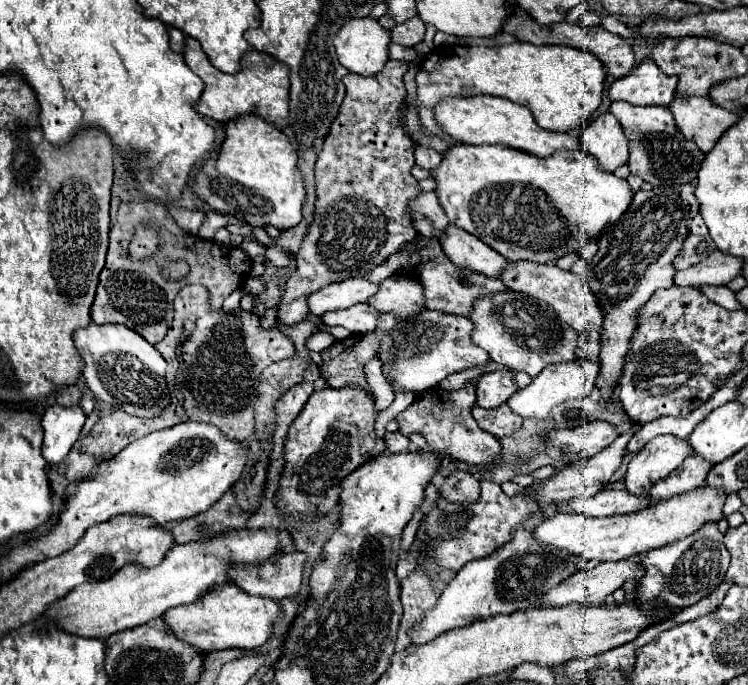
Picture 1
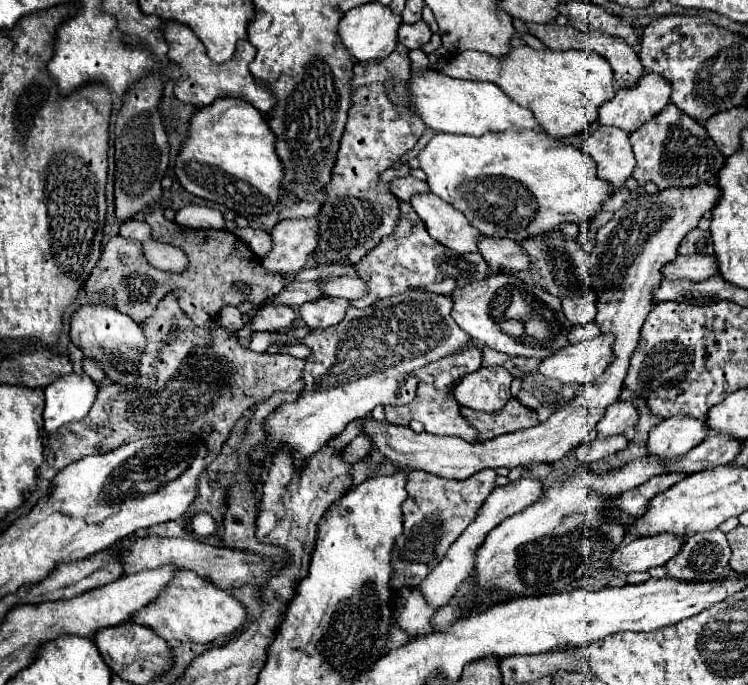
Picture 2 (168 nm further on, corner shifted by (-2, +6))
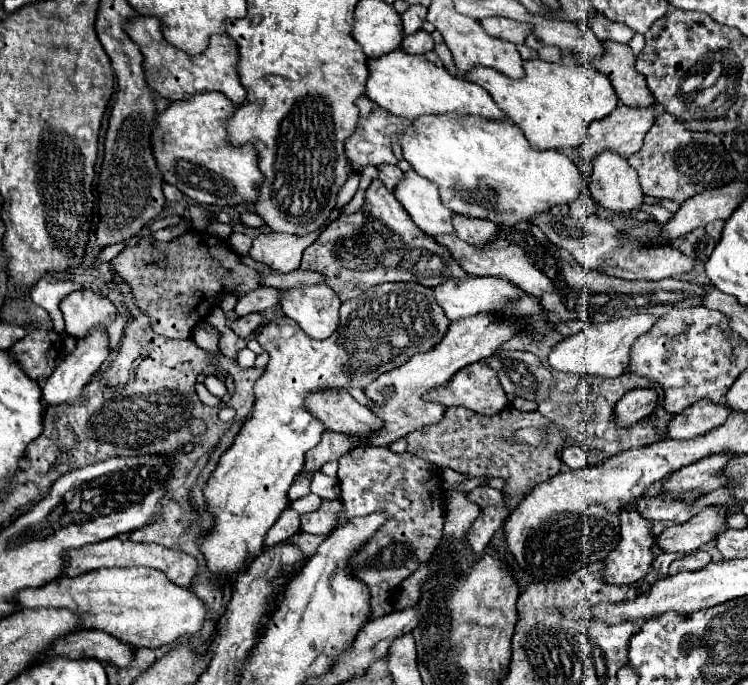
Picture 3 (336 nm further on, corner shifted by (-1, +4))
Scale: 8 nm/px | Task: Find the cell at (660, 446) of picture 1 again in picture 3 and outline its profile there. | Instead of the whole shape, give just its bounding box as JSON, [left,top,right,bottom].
[668,400,732,440]

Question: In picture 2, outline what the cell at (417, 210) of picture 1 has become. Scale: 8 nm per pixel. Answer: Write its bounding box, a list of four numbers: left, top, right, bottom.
[391,176,431,202]

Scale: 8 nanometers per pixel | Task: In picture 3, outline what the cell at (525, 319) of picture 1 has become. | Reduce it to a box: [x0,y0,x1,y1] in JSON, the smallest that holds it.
[432,276,546,340]

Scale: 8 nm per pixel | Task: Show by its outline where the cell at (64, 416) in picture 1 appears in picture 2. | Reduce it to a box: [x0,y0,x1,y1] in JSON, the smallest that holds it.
[45,374,97,434]

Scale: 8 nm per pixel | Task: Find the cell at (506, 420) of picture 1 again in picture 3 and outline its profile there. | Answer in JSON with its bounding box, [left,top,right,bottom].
[404,406,562,498]

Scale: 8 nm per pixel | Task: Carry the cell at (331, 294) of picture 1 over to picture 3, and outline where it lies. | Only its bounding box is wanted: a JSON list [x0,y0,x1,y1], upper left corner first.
[234,288,282,316]

